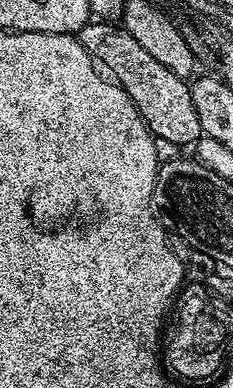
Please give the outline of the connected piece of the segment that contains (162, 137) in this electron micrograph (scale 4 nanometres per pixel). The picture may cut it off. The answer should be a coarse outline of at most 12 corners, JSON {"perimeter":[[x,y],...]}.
{"perimeter":[[117,21],[76,37],[159,143],[203,137],[190,82]]}

